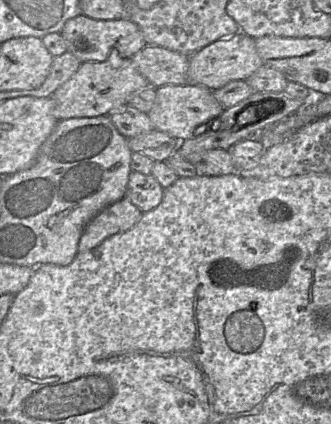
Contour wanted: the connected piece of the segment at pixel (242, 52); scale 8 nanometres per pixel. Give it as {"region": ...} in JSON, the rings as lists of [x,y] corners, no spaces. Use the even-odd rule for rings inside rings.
{"region":[[[239,32],[203,47],[192,54],[189,60],[189,84],[205,87],[212,92],[229,82],[245,81],[263,65],[256,51],[255,40]]]}

